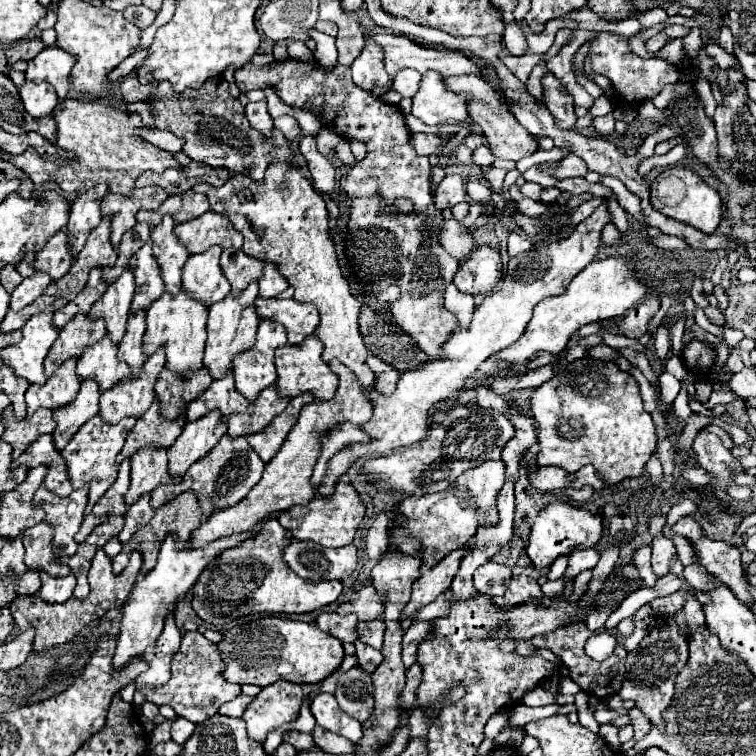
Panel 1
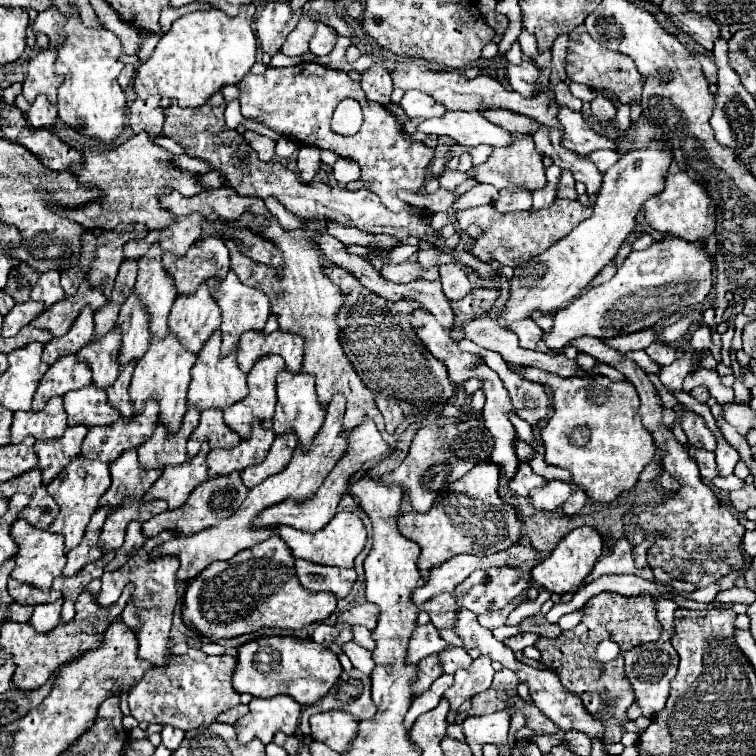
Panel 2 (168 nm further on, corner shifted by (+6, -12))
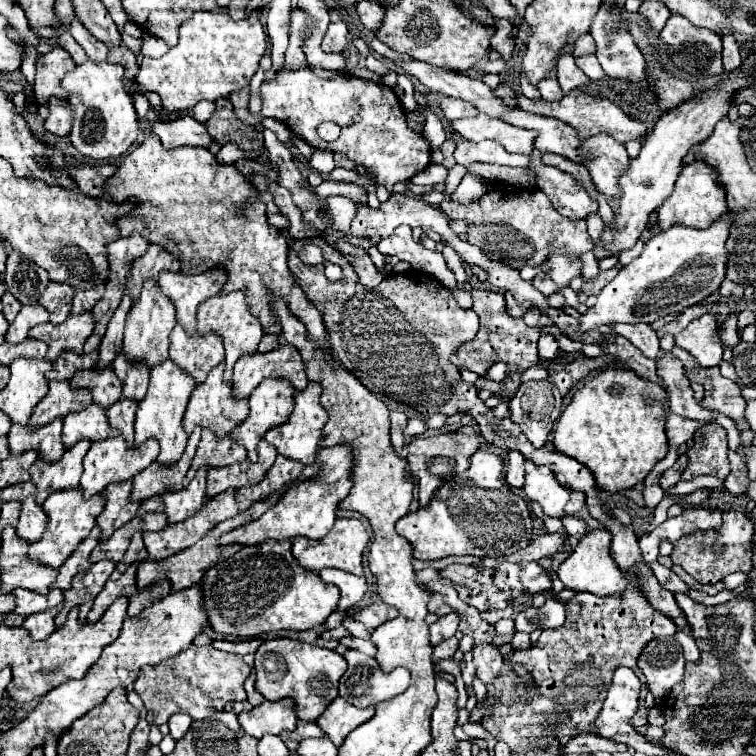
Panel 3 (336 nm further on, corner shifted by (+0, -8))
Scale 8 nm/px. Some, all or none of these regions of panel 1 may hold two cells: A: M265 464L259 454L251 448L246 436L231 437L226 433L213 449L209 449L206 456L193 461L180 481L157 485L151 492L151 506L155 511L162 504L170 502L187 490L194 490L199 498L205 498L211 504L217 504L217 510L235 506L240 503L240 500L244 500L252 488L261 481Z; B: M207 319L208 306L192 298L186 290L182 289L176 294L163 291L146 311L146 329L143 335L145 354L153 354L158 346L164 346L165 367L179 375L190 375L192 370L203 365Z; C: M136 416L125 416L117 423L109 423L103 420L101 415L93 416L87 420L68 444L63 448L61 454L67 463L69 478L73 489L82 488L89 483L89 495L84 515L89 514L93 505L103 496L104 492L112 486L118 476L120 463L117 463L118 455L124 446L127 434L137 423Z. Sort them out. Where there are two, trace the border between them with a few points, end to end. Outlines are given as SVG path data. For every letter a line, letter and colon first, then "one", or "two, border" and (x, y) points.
A: one
B: one
C: one

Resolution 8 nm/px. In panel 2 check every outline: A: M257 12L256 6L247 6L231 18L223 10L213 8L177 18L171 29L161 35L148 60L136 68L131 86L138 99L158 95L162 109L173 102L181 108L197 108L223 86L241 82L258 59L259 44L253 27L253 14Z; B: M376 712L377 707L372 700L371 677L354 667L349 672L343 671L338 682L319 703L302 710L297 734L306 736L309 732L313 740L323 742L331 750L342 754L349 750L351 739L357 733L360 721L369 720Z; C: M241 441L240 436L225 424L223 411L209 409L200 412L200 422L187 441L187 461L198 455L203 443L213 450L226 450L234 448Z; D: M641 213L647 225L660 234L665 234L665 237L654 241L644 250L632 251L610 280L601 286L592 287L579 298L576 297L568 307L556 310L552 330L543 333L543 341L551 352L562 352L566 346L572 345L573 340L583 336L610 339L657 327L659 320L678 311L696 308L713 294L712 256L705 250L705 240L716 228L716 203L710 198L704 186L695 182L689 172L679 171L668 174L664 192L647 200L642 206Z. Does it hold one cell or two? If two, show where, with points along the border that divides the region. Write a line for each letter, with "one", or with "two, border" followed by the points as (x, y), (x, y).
A: one
B: two, border (360, 720), (347, 711), (340, 709), (318, 711), (308, 719), (308, 731)
C: one
D: two, border (665, 235), (677, 235), (689, 240), (699, 238), (704, 240)

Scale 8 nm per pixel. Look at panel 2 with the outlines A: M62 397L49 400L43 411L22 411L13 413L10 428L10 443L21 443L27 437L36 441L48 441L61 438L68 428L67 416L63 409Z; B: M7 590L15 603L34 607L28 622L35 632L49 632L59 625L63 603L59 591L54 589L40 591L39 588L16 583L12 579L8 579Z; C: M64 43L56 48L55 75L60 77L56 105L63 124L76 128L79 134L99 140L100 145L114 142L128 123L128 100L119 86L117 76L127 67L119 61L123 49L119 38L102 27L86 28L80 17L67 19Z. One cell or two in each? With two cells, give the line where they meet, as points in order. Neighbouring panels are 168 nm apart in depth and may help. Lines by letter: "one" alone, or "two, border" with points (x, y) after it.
A: one
B: two, border (61, 598), (59, 597), (46, 604), (38, 603), (33, 606)
C: one

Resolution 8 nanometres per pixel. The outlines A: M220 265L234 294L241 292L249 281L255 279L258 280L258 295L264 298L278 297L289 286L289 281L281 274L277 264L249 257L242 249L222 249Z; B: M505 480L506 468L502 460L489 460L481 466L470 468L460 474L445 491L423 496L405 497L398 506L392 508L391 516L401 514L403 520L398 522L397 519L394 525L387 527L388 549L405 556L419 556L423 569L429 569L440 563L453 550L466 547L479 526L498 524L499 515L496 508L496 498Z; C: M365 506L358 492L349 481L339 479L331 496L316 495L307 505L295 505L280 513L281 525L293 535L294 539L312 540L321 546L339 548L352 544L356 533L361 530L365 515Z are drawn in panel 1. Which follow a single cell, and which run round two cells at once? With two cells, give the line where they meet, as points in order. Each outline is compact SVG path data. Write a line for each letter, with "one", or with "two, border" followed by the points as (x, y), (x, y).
A: one
B: one
C: one

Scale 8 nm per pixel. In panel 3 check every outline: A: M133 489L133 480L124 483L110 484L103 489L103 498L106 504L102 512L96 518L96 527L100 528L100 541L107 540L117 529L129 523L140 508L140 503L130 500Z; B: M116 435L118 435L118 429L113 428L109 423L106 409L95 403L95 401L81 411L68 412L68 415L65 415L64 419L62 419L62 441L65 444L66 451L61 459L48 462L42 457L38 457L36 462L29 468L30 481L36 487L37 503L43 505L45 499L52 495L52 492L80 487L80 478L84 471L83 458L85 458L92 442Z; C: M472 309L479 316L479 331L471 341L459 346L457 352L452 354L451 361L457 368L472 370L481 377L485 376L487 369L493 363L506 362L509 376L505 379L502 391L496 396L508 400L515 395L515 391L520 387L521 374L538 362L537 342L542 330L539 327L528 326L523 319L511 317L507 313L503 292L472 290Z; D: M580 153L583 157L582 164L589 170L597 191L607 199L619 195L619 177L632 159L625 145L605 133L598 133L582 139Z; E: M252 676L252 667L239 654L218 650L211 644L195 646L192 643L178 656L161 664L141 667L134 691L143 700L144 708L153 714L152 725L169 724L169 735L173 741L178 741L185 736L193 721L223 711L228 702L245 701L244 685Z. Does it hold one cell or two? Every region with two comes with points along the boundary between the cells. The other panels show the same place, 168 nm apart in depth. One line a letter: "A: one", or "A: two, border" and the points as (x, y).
A: one
B: two, border (91, 443), (87, 439), (82, 438), (65, 448)
C: one
D: one
E: two, border (193, 720), (185, 712), (178, 712), (165, 722)

